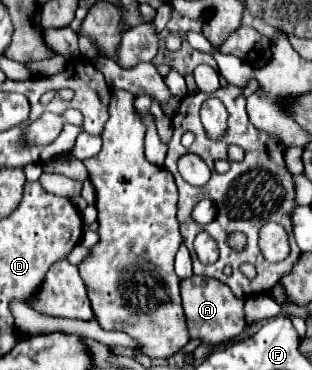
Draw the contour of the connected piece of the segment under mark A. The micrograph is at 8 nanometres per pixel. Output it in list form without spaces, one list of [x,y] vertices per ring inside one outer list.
[[[187,277],[181,279],[181,299],[183,311],[187,319],[187,329],[191,341],[201,341],[201,345],[221,345],[229,339],[237,337],[245,329],[245,315],[243,315],[243,301],[237,299],[227,285],[211,277]]]

